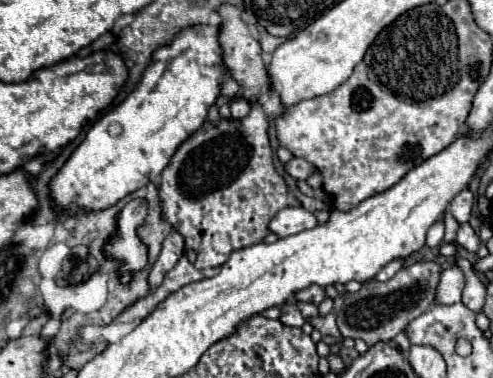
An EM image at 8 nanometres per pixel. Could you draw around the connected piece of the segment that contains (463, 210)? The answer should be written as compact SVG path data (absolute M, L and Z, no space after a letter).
M464 189L462 193L458 193L458 197L454 197L454 201L450 203L450 213L456 217L458 223L466 223L470 219L470 211L474 205L474 195L470 189Z

